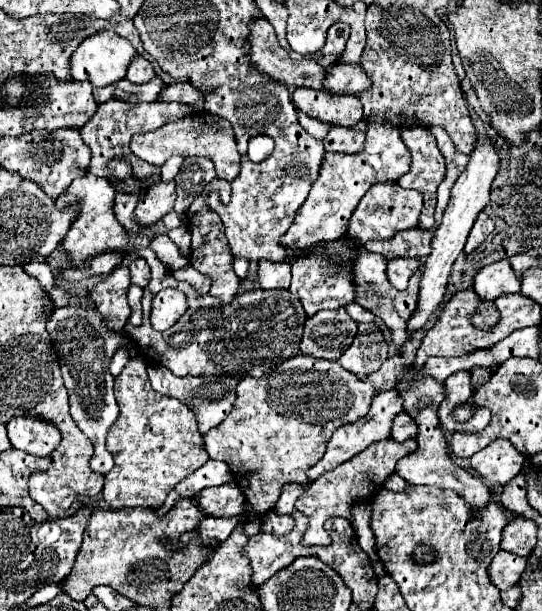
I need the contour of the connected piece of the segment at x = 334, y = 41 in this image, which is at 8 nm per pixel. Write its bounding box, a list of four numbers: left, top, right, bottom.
[305,22,349,69]

